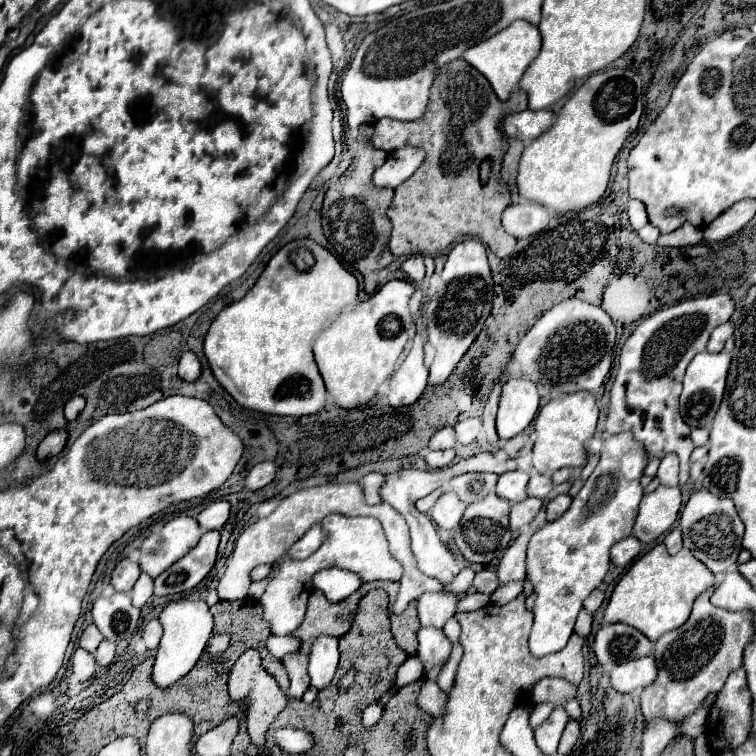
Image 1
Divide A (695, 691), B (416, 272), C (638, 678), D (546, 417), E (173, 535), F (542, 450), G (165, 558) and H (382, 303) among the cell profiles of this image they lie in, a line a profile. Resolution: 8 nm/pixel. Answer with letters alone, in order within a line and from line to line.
A
B
C
D F
E G
H

